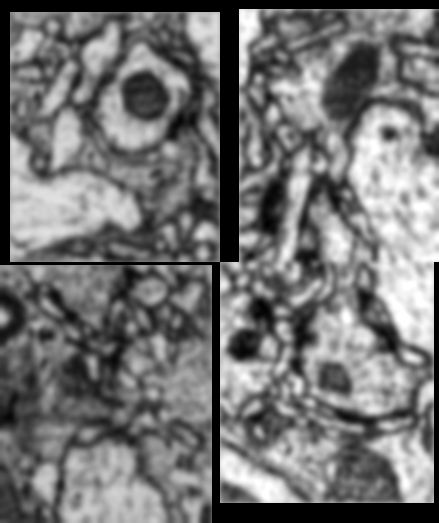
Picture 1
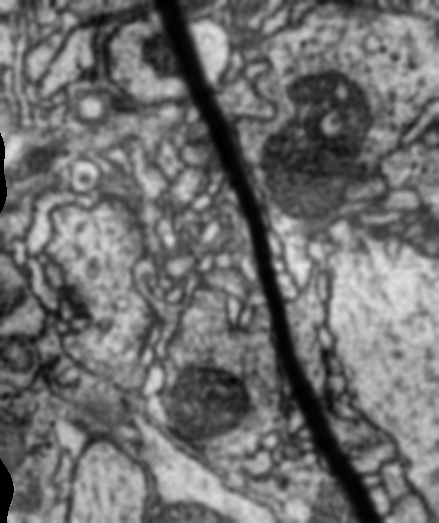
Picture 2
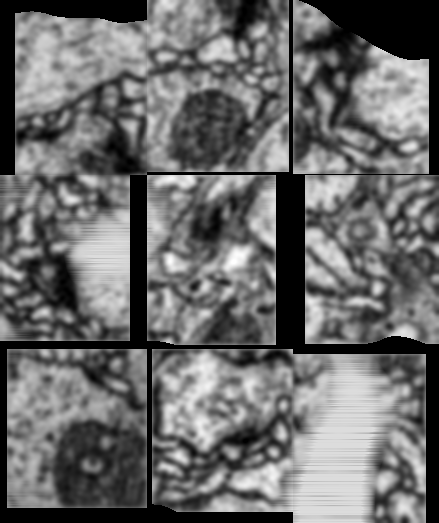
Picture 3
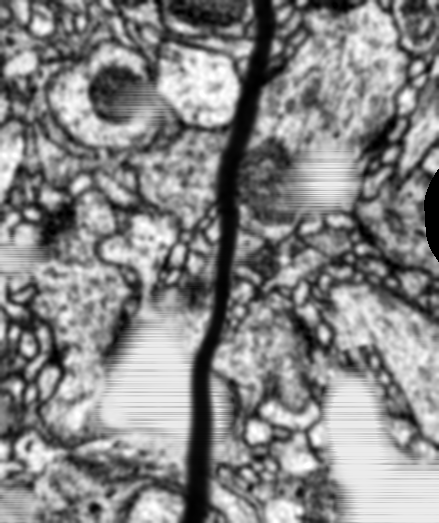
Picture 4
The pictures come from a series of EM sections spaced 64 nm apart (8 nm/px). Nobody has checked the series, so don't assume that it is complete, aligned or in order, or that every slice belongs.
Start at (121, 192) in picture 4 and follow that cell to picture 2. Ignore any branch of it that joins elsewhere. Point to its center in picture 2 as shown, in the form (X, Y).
(168, 160)

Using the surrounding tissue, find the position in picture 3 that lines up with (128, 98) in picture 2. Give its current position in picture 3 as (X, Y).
(353, 194)

